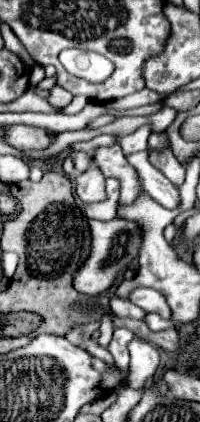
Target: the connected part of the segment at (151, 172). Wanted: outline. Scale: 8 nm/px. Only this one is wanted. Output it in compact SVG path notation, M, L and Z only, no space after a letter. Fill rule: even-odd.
M148 151L130 153L130 155L126 155L126 159L128 159L130 165L136 167L138 175L142 179L144 191L154 201L158 201L166 209L176 209L176 205L180 205L180 193L178 193L178 189L148 161Z

